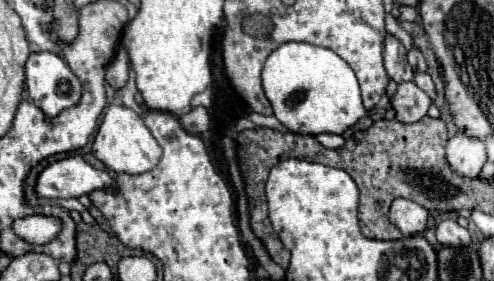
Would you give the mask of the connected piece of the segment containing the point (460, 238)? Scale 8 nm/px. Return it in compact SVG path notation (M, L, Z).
M443 220L437 224L437 240L445 246L469 246L471 236L467 228L461 228L455 220Z

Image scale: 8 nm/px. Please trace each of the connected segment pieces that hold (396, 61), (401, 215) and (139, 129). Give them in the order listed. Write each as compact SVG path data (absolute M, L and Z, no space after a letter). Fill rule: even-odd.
M387 34L387 38L385 38L383 60L385 60L385 70L387 70L387 74L389 74L391 80L395 80L397 84L413 80L413 70L407 64L407 50L391 34Z
M397 198L391 204L389 210L389 222L393 226L397 226L403 236L417 236L427 228L427 210L419 204L415 204L413 200L407 198Z
M111 104L105 110L103 122L97 130L97 140L93 142L93 154L111 170L127 172L127 174L141 174L151 170L159 162L159 144L143 124L141 116L135 114L131 108L121 104Z

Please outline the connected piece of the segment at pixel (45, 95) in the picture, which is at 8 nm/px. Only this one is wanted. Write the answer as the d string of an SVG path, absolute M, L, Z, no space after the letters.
M31 52L25 62L25 84L29 88L29 98L45 112L47 118L57 116L61 110L75 106L81 98L81 82L71 72L67 62L53 52Z

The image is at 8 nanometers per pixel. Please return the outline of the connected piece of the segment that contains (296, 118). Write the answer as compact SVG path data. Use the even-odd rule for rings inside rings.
M285 42L273 50L263 66L263 90L275 116L297 134L343 134L357 120L367 116L359 84L345 60L333 50L305 42Z

